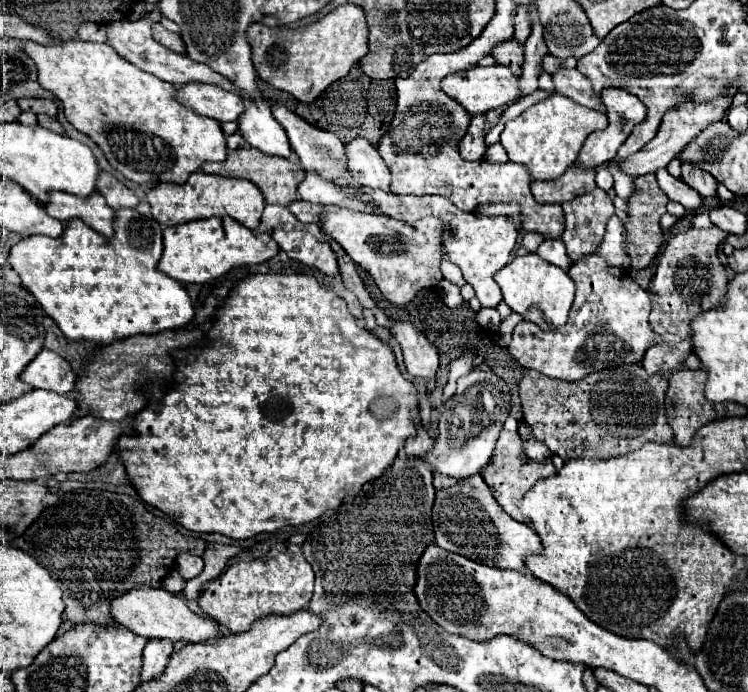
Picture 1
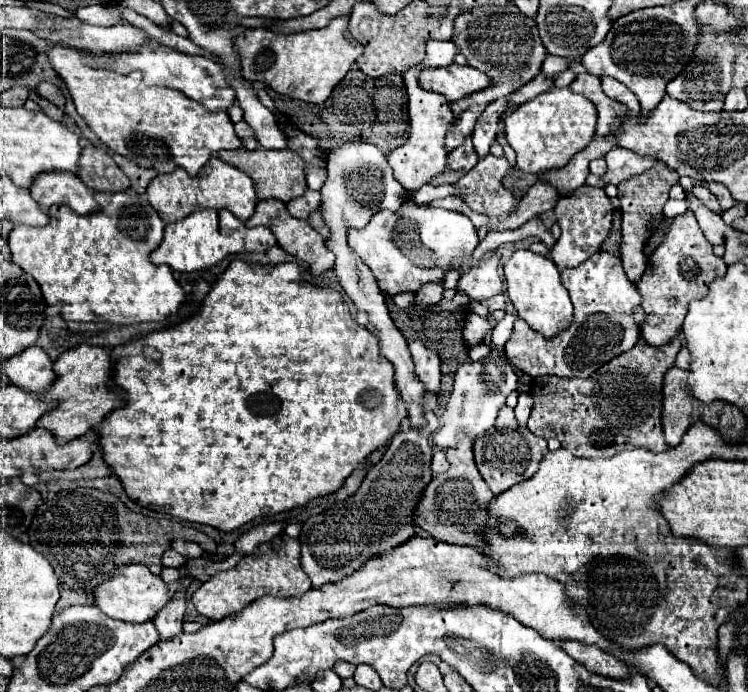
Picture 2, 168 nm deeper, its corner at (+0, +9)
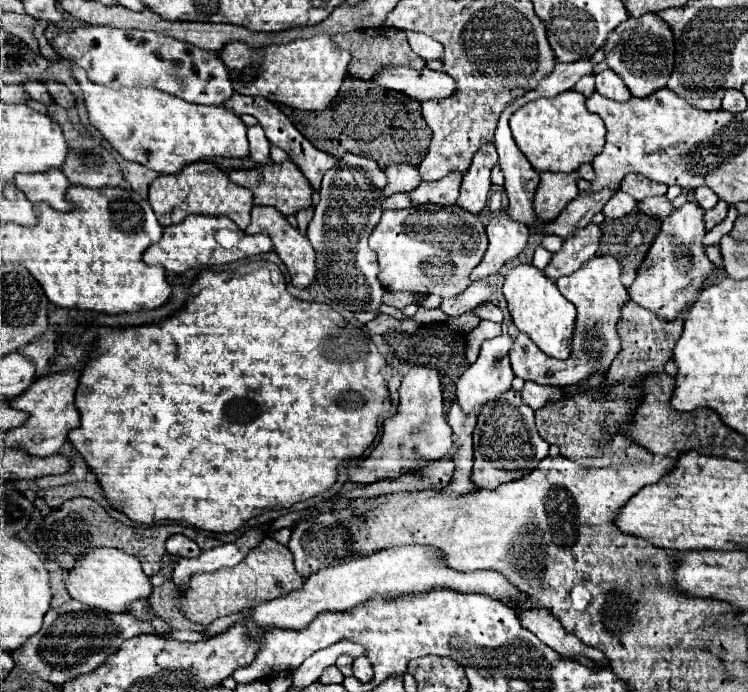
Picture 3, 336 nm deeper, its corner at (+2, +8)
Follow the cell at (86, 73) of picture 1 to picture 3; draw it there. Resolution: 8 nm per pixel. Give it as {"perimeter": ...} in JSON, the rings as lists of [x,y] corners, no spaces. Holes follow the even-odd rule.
{"perimeter":[[[72,64],[70,68],[84,94],[90,124],[100,130],[122,158],[130,162],[138,162],[160,174],[178,174],[184,166],[204,158],[248,156],[246,126],[236,114],[222,106],[190,104],[150,86],[110,88],[90,82],[80,66]]]}

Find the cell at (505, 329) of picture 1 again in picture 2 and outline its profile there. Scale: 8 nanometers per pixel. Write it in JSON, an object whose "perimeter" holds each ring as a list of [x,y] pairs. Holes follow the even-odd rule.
{"perimeter":[[[506,313],[504,318],[496,324],[491,337],[491,343],[494,345],[492,345],[489,357],[480,359],[476,363],[464,363],[458,367],[458,371],[454,375],[452,395],[450,395],[446,411],[440,419],[442,427],[440,427],[440,431],[434,433],[434,443],[438,447],[442,447],[442,449],[454,447],[458,429],[462,429],[470,439],[478,439],[488,429],[494,427],[498,409],[506,403],[506,397],[518,387],[518,375],[514,373],[512,365],[506,359],[500,359],[505,354],[505,344],[511,337],[516,319],[517,316]]]}

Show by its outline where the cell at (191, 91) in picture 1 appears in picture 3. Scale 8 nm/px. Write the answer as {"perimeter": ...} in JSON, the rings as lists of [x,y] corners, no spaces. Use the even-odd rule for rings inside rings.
{"perimeter":[[[86,26],[72,32],[60,32],[52,44],[60,56],[82,66],[92,82],[112,86],[152,86],[186,102],[208,106],[222,106],[234,92],[228,70],[214,52],[164,34],[146,30],[118,30],[110,26]]]}

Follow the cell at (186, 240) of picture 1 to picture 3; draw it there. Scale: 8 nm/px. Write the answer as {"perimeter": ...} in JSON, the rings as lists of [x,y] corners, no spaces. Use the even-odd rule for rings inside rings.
{"perimeter":[[[188,216],[180,224],[164,228],[164,236],[158,244],[152,244],[142,260],[146,264],[160,264],[170,272],[182,274],[194,266],[226,264],[240,258],[250,258],[272,250],[272,240],[266,234],[246,234],[226,216]]]}

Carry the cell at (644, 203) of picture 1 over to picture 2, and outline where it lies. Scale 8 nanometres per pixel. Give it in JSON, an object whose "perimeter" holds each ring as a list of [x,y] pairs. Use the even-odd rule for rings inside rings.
{"perimeter":[[[656,161],[648,171],[630,177],[628,181],[618,185],[618,199],[620,199],[620,211],[622,211],[622,263],[624,271],[630,277],[630,281],[638,283],[644,269],[646,269],[646,255],[644,245],[650,239],[650,235],[656,231],[656,227],[662,221],[662,207],[668,201],[668,191],[678,183],[678,173],[668,169],[662,161]]]}

